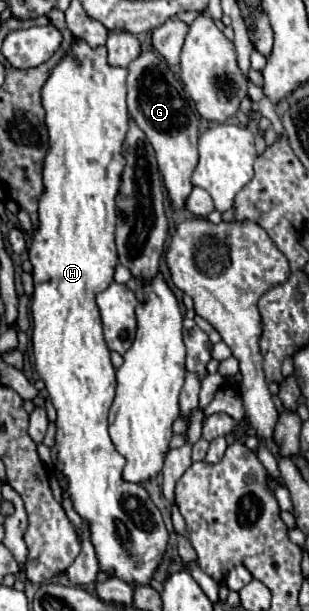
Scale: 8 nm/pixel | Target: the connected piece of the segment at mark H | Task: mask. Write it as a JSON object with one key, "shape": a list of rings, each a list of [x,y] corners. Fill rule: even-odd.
{"shape":[[[76,41],[72,51],[48,77],[42,89],[42,105],[46,109],[50,151],[44,159],[44,195],[38,205],[40,227],[34,231],[28,255],[34,267],[34,295],[30,306],[34,319],[34,365],[46,383],[48,397],[58,413],[52,463],[66,477],[66,493],[70,495],[74,511],[90,527],[90,543],[96,549],[100,571],[108,571],[112,577],[118,577],[128,585],[142,587],[150,585],[152,575],[162,563],[168,545],[168,531],[148,491],[138,483],[122,479],[122,467],[126,461],[114,449],[108,435],[108,409],[114,401],[116,377],[110,363],[110,351],[102,337],[100,311],[96,305],[96,293],[110,287],[118,263],[114,243],[114,197],[120,189],[120,175],[124,169],[122,141],[128,131],[126,75],[126,69],[108,65],[104,47],[92,49],[84,41]]]}

